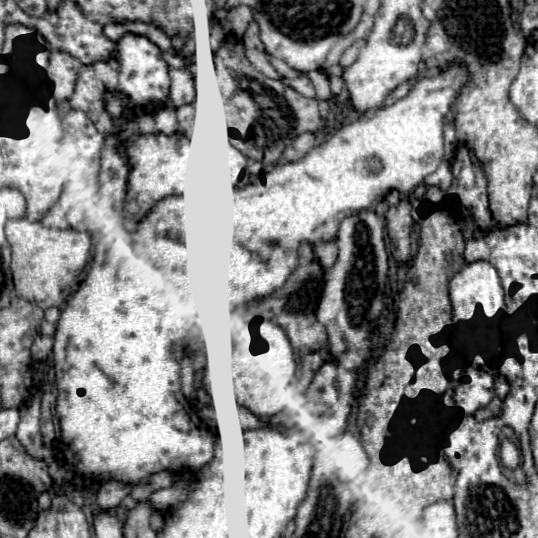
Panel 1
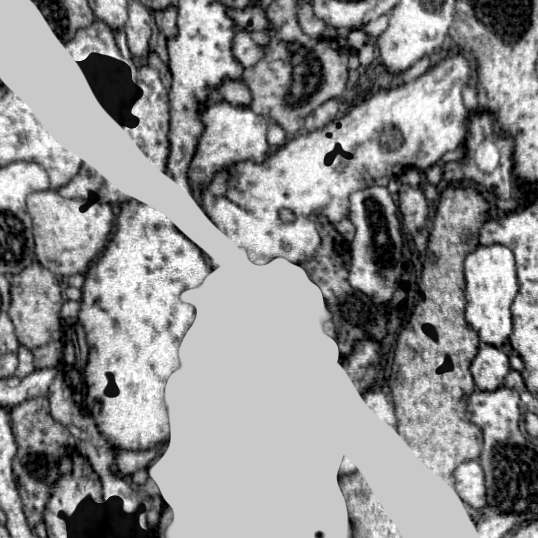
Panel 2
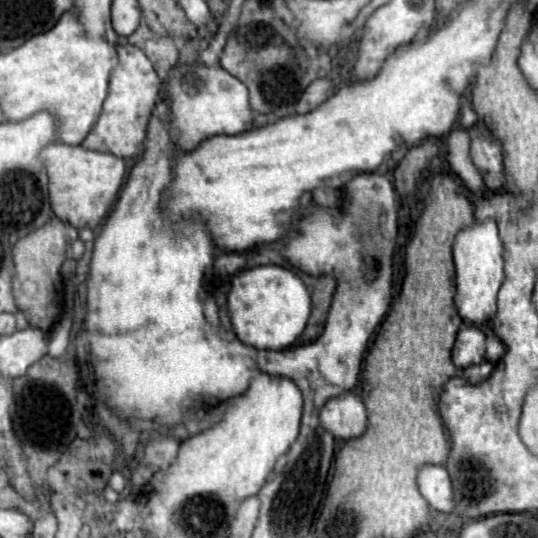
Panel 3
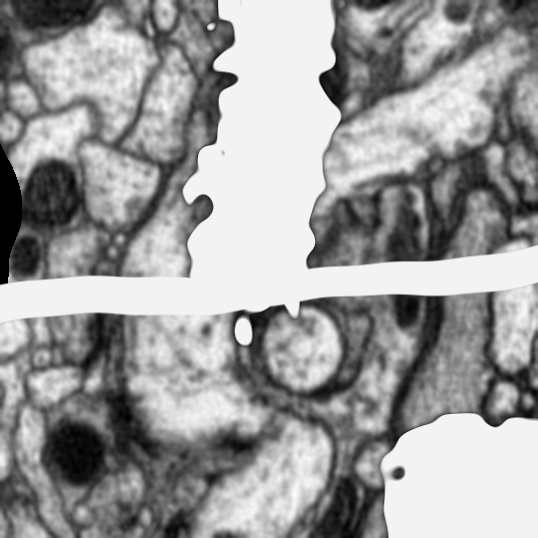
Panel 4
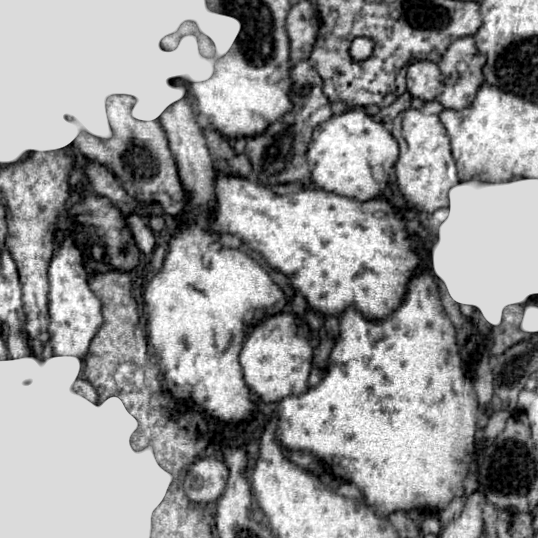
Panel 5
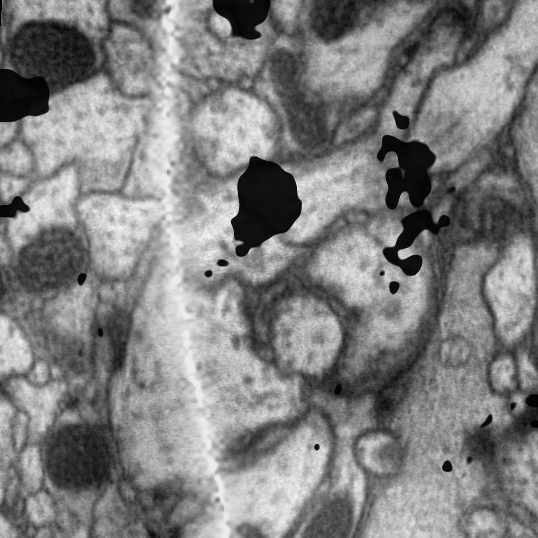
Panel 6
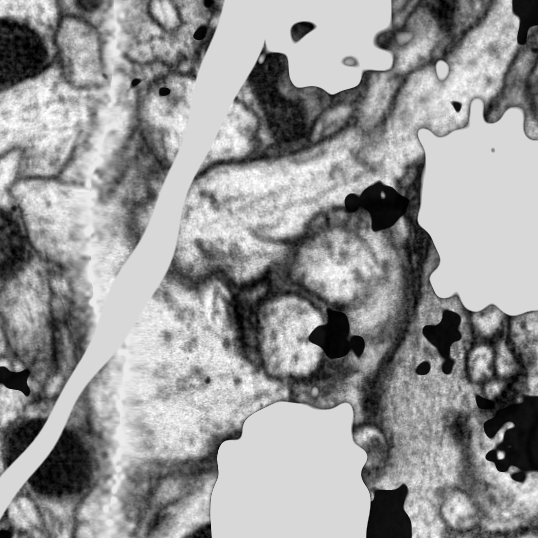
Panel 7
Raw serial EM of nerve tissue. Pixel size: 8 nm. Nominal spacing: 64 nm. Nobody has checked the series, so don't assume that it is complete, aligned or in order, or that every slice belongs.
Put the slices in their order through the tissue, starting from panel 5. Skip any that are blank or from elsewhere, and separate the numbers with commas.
5, 6, 7, 3, 4, 1, 2

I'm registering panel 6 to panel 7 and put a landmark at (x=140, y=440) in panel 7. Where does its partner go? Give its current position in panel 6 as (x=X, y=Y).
(x=163, y=455)

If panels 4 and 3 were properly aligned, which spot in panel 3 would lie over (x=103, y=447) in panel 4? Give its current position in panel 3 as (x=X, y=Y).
(x=72, y=412)

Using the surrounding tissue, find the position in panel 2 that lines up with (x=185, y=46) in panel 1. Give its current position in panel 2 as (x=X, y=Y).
(x=240, y=9)

